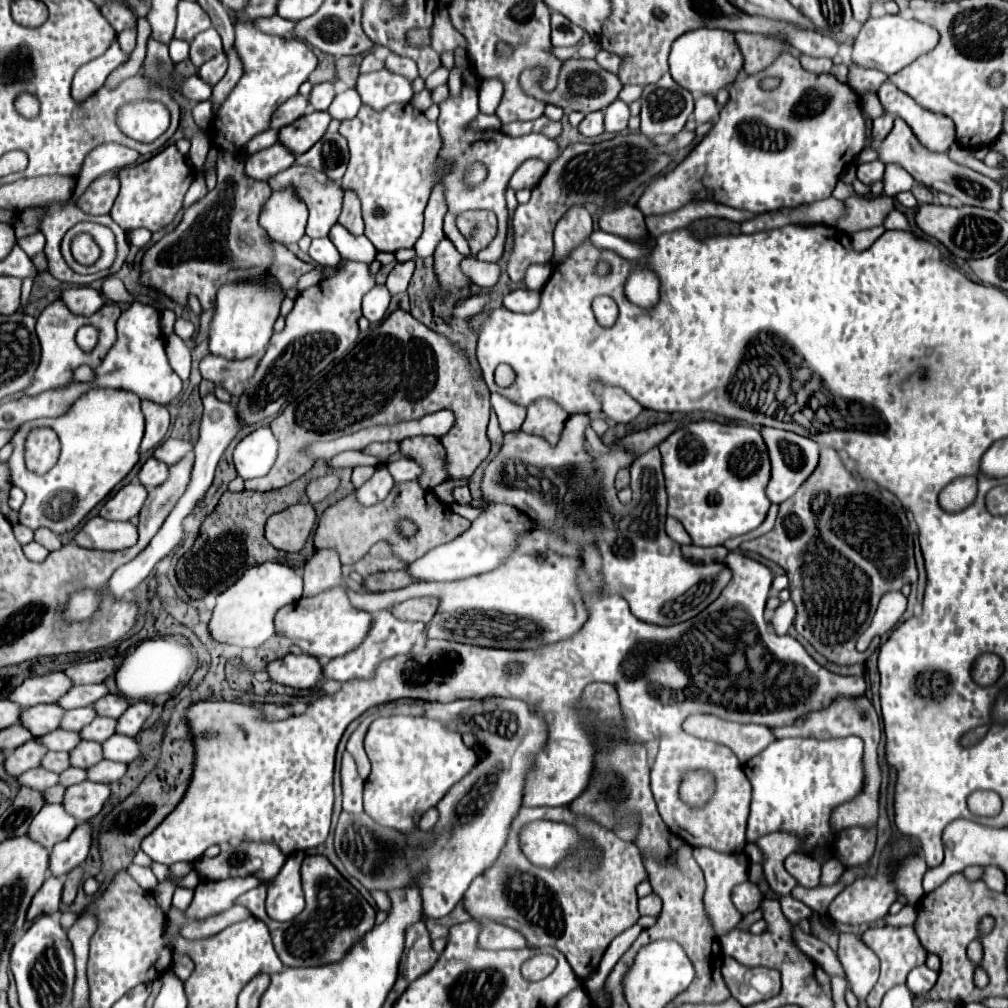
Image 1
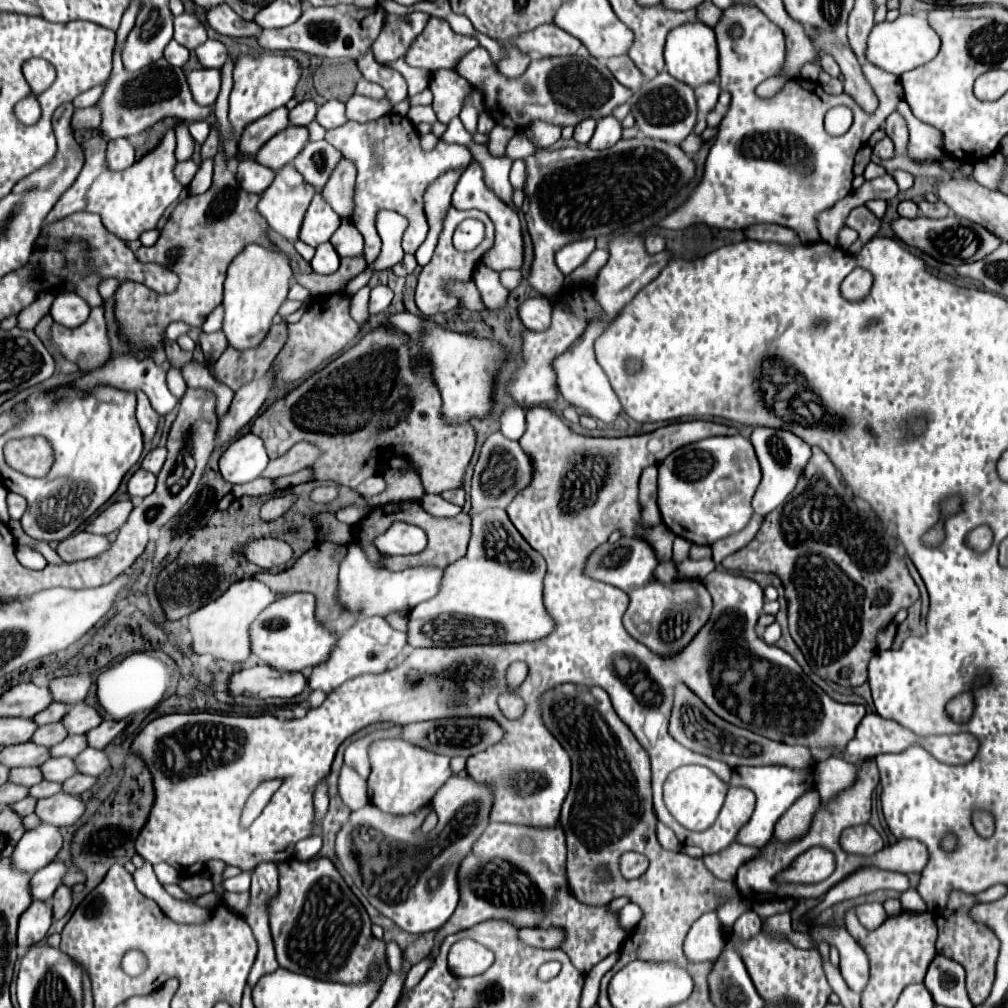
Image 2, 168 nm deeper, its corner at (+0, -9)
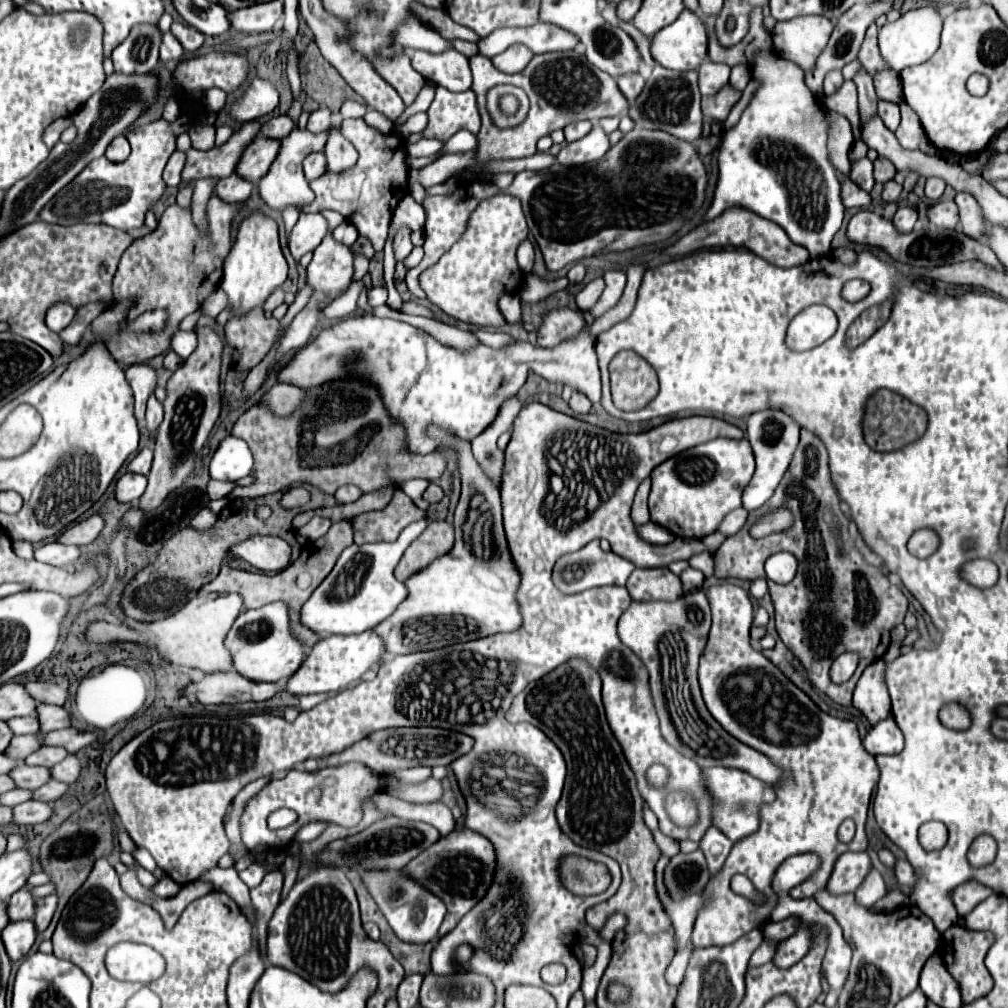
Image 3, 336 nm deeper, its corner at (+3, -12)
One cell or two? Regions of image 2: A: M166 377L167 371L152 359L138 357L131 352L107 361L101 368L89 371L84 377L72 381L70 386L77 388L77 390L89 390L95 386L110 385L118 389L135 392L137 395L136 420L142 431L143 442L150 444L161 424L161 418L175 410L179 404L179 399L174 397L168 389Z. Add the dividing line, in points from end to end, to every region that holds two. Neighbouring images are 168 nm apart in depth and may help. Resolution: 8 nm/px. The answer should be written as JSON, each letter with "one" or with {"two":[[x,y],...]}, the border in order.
{"A":{"two":[[134,391],[138,387],[147,396],[149,404],[161,417]]}}

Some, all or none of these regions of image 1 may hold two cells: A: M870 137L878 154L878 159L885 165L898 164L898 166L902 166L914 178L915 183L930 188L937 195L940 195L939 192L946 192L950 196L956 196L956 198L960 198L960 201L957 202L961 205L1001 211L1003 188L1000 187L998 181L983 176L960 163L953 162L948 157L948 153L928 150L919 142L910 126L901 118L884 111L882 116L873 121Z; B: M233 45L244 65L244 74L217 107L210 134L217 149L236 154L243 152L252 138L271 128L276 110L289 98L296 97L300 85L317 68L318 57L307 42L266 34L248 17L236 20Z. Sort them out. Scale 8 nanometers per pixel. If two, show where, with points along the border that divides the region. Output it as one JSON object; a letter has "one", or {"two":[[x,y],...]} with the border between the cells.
{"A":{"two":[[895,117],[891,130],[875,146]]},"B":"one"}

